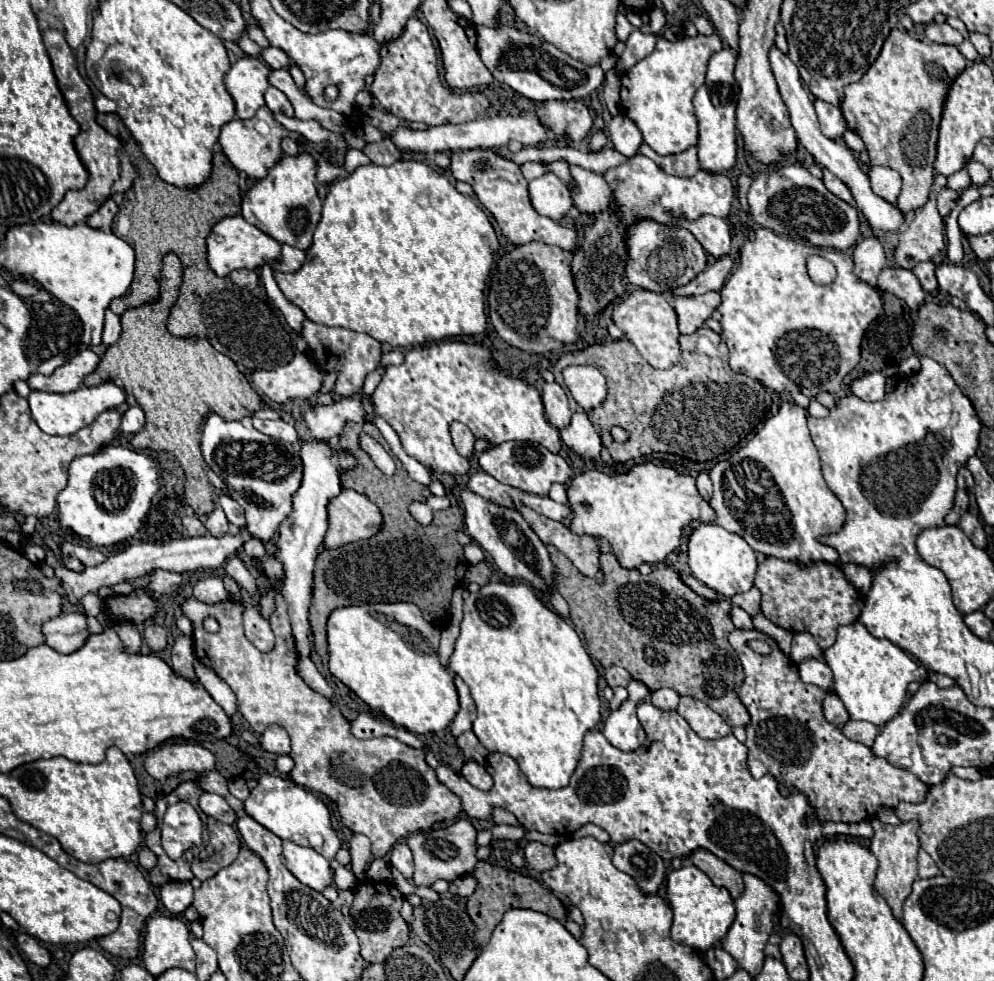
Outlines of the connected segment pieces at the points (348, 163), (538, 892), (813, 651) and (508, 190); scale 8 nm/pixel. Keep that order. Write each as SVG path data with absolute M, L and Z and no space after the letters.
M350 149L350 151L346 153L346 159L344 159L344 169L346 169L348 173L352 173L356 167L366 165L366 163L368 163L368 157L366 157L362 151Z
M478 861L476 869L470 875L478 881L476 891L466 899L468 917L472 917L472 923L478 929L474 933L474 945L476 947L486 947L494 927L502 921L502 915L508 909L516 909L516 907L518 909L534 909L534 911L540 911L540 913L544 913L548 917L558 919L560 923L568 921L568 909L564 907L564 903L546 885L538 883L532 877L526 877L526 875L516 873L516 871L504 869L500 865L492 865L490 861Z
M796 633L792 641L790 657L794 663L806 661L806 659L822 659L822 649L818 647L818 643L810 633Z
M468 149L450 153L450 171L454 179L466 181L474 187L478 201L494 215L502 233L514 245L526 245L532 241L542 241L548 245L556 245L564 251L574 251L578 247L578 233L574 229L562 227L550 217L542 217L530 203L528 197L528 181L524 179L520 165L498 155L494 149Z

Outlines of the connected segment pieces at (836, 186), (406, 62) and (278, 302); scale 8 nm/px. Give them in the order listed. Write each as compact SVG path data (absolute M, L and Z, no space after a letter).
M824 169L824 185L830 193L834 193L836 197L840 197L842 201L854 205L854 199L852 199L852 193L848 189L848 185L844 185L844 181L840 181L834 173L830 173L828 169Z
M412 17L404 33L390 43L384 43L380 49L382 63L374 73L374 83L370 85L372 97L394 117L420 121L426 125L442 123L466 123L490 109L490 97L486 91L472 89L464 93L454 93L442 85L436 69L436 49L432 37L422 21Z
M266 263L266 265L260 269L260 279L262 279L262 285L264 285L270 301L284 313L288 325L300 335L302 321L304 321L304 313L302 313L296 305L292 305L292 303L282 295L282 291L278 289L278 285L276 285L276 281L274 281L274 275L272 275L272 263Z

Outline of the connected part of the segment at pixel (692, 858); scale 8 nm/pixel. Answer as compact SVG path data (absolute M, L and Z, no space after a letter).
M696 849L686 859L700 871L704 871L716 887L726 887L732 897L738 897L738 893L742 891L742 873L732 869L726 861L720 861L714 853L708 853L706 849Z

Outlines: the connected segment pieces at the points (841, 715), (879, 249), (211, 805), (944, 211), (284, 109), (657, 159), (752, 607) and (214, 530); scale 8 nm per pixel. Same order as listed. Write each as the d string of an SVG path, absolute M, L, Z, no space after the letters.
M826 693L826 699L824 699L824 717L828 719L828 723L836 725L838 729L840 729L840 725L844 725L844 721L850 721L850 715L844 709L844 703L834 693Z
M876 237L860 239L858 245L854 247L854 263L856 263L856 267L854 267L856 275L862 281L876 287L876 277L886 265L886 255L884 255L882 243Z
M202 793L202 797L200 797L200 809L202 809L206 815L210 815L210 817L222 821L222 823L234 825L234 821L236 821L236 813L234 813L234 811L230 809L230 805L228 805L220 795L216 795L216 793Z
M942 189L942 191L936 193L936 199L938 199L938 211L940 211L940 215L946 217L952 211L952 207L956 205L956 201L958 201L958 193L952 191L952 189Z
M268 87L266 91L266 105L270 111L274 113L284 113L286 117L294 117L294 109L292 109L292 103L288 101L288 97L278 91L276 87Z
M642 143L638 153L650 157L658 167L662 167L666 173L676 175L676 177L692 177L700 169L700 163L698 163L698 157L696 157L696 147L690 147L690 149L676 153L676 155L662 157L662 155L654 153L646 143Z
M752 587L750 591L746 593L738 593L732 597L732 605L738 605L742 607L750 617L758 615L760 613L760 591L756 587Z
M216 505L216 509L208 515L206 521L206 529L214 535L214 537L224 537L228 533L228 519L224 517L224 511Z

